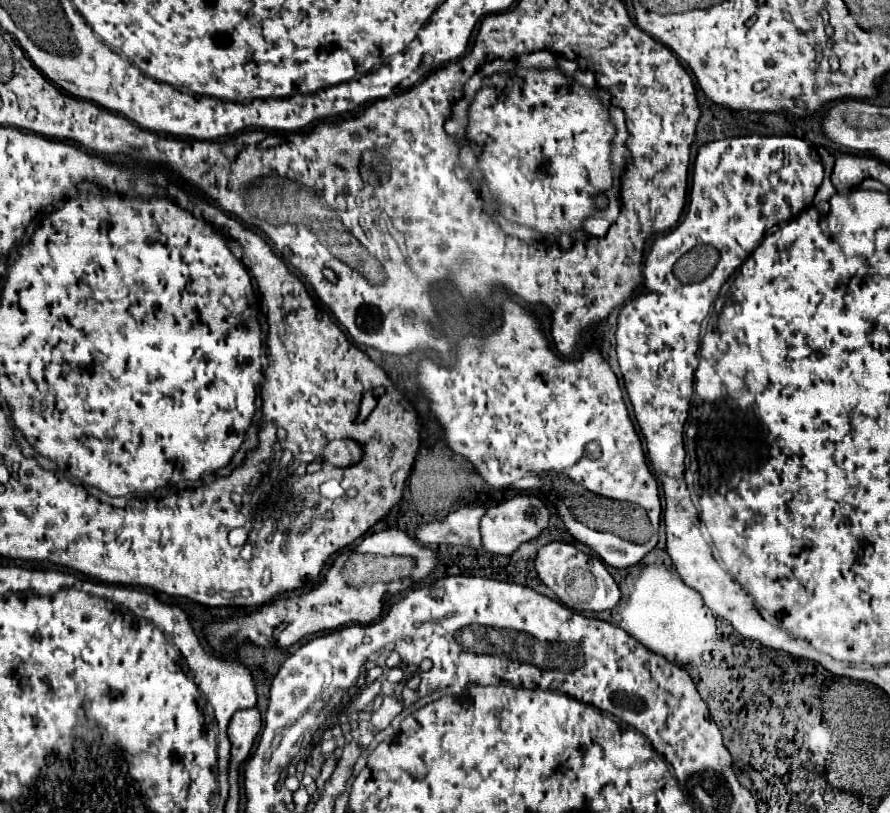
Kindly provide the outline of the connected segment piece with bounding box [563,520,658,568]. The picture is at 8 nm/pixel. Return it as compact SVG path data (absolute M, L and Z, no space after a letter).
M563 520L563 526L577 542L597 552L603 564L613 568L629 568L637 564L658 542L649 540L645 544L631 544L631 540L621 540L621 536L609 536L609 532L595 532L593 528L585 528L585 524L577 524L577 520Z

